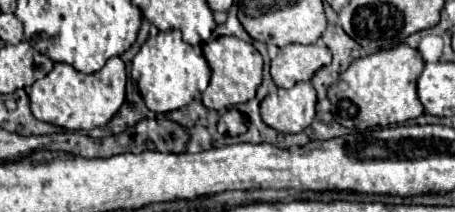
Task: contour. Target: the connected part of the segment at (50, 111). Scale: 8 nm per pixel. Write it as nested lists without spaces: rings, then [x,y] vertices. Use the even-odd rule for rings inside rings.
[[[112,57],[96,73],[80,73],[68,63],[56,63],[54,69],[30,87],[30,107],[36,119],[70,131],[90,131],[106,125],[124,103],[126,69],[120,57]]]

